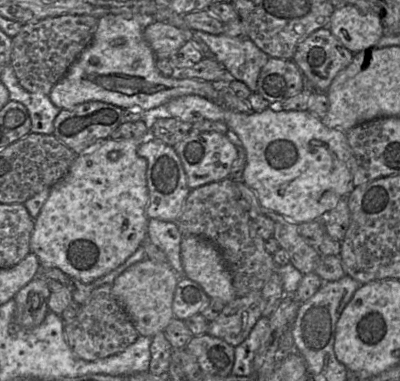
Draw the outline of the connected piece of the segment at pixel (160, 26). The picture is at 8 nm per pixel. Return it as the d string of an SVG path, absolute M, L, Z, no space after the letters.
M153 22L144 28L144 38L156 59L169 59L185 43L192 40L192 37L193 30L165 22Z

